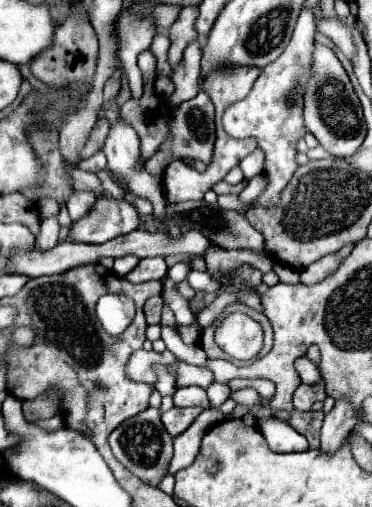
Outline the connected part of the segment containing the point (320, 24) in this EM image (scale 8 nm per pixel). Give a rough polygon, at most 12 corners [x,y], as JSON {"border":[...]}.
{"border":[[315,20],[321,34],[353,62],[351,28],[341,20]]}

